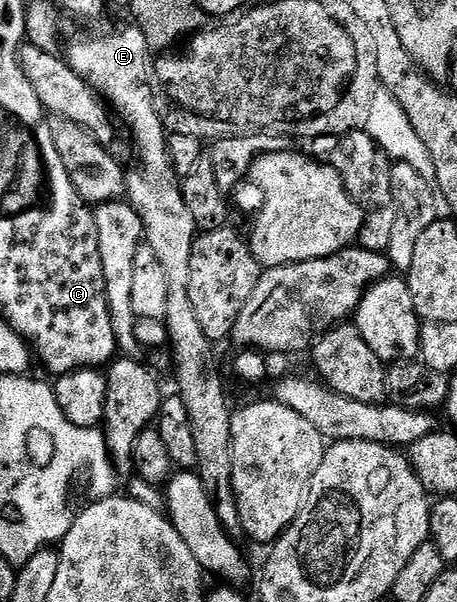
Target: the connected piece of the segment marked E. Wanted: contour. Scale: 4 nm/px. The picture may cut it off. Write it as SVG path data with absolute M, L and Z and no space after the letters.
M129 24L120 32L76 39L64 58L74 74L90 85L107 102L117 119L120 118L130 128L140 170L129 169L125 175L126 200L141 219L143 239L150 250L154 250L166 274L166 314L163 321L168 326L168 344L172 348L172 360L176 363L176 384L180 387L177 388L178 394L186 406L186 414L194 430L195 471L212 500L217 519L225 529L235 529L239 520L236 500L232 497L232 412L224 398L224 388L219 378L208 365L208 355L214 348L213 341L202 334L202 328L194 318L194 308L190 306L190 254L198 229L194 218L190 218L190 210L186 210L181 181L169 157L168 133L157 113L154 68L148 43L140 28Z

